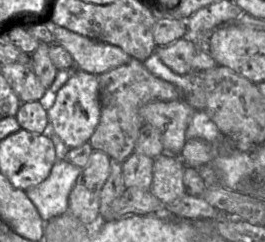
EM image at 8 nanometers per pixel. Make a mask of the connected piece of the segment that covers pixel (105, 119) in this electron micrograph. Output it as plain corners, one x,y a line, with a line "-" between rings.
136,58
97,76
101,102
99,124
88,143
94,150
106,153
112,160
123,163
133,152
143,122
140,108
151,101
173,101
182,98
173,84
149,72
142,61

